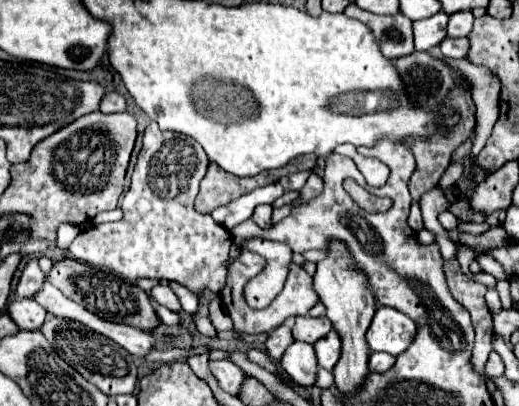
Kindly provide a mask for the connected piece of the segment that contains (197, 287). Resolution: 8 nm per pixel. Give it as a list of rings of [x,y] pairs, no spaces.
[[[151,122],[145,128],[143,148],[131,176],[129,192],[123,198],[123,220],[117,224],[101,224],[99,230],[91,226],[85,232],[81,232],[69,246],[71,256],[95,268],[105,266],[109,270],[115,270],[129,280],[135,278],[175,280],[185,288],[189,288],[199,300],[205,290],[219,292],[225,286],[225,274],[227,274],[227,262],[229,262],[229,250],[233,238],[229,230],[219,226],[209,214],[199,214],[193,208],[195,196],[199,192],[199,182],[207,174],[207,166],[209,166],[209,158],[193,138],[177,132],[159,130],[157,122]]]

